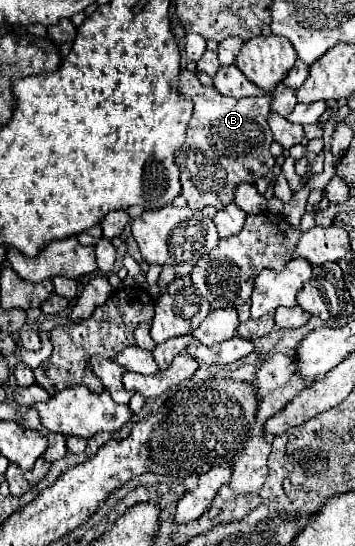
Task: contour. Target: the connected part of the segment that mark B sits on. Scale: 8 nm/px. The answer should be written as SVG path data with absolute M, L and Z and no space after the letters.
M188 69L180 71L178 91L182 97L194 101L186 143L176 153L182 195L188 199L192 209L204 209L208 205L222 209L234 201L234 191L242 181L256 183L260 177L270 173L270 167L274 167L274 157L268 151L274 139L266 123L266 115L270 113L270 95L244 99L224 97L214 87L202 85L198 75Z

